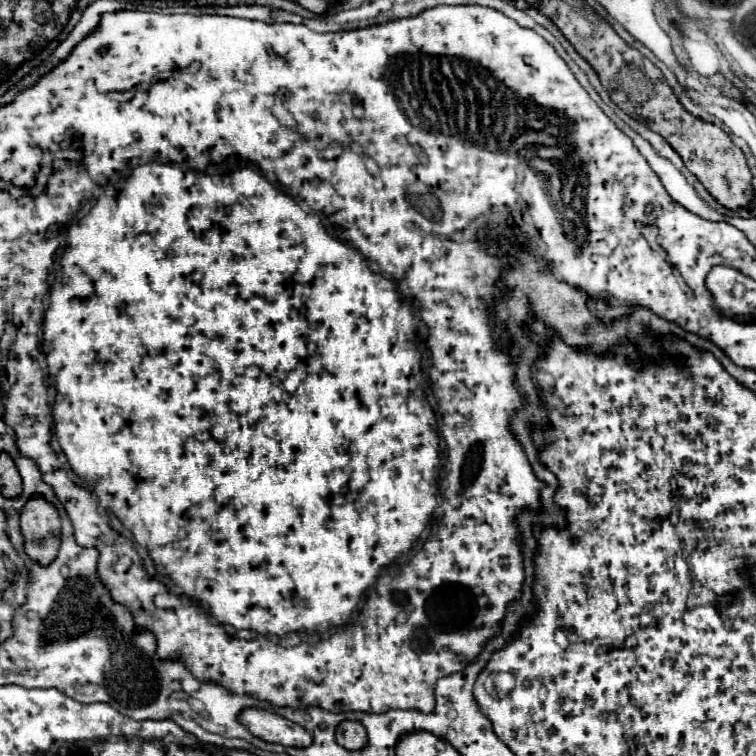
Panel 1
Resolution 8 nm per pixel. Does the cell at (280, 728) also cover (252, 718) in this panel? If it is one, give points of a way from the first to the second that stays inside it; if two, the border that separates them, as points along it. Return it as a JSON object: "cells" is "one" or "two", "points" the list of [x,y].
{"cells":"one","points":[[266,723]]}

